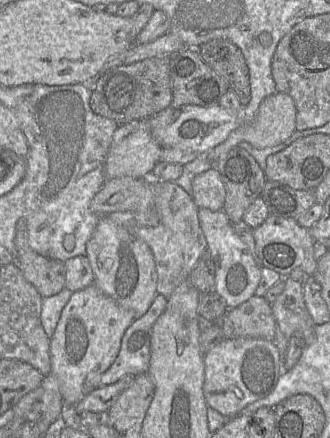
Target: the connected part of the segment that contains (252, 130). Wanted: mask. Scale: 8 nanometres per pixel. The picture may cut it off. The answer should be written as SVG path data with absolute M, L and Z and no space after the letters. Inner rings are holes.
M276 92L272 95L267 96L266 98L264 98L261 101L255 117L251 121L242 122L242 124L240 126L238 126L236 129L234 129L233 131L230 132L230 134L228 135L228 137L226 138L226 140L224 142L222 142L221 144L217 145L216 147L210 149L206 154L201 154L201 155L206 156L207 160L210 161L215 166L216 161L223 158L233 147L237 146L241 142L247 142L255 148L263 149L263 148L266 148L266 147L272 147L272 146L275 146L275 145L282 143L283 141L288 139L295 130L296 130L296 106L295 106L294 100L292 99L291 96L289 96L286 93Z

